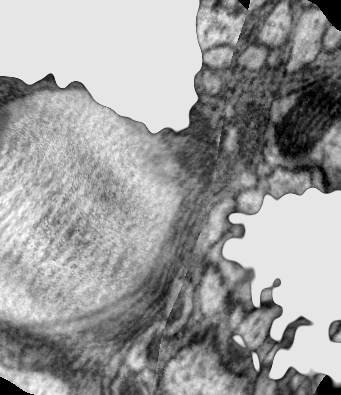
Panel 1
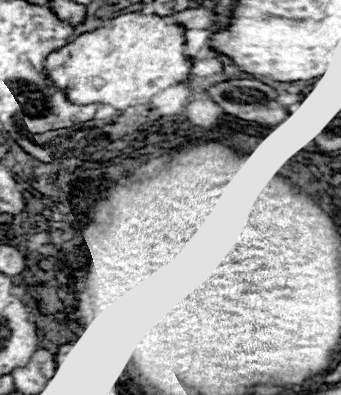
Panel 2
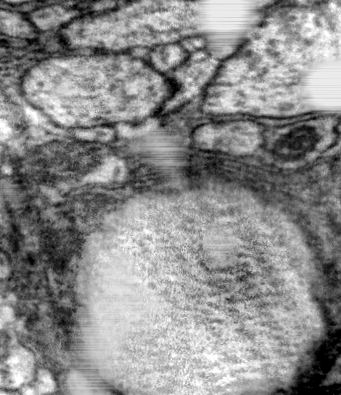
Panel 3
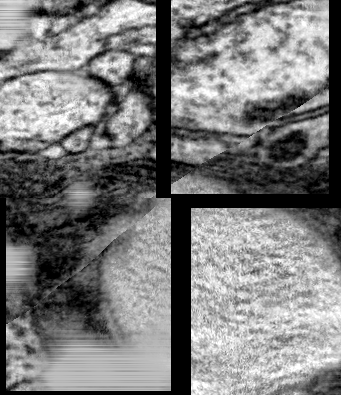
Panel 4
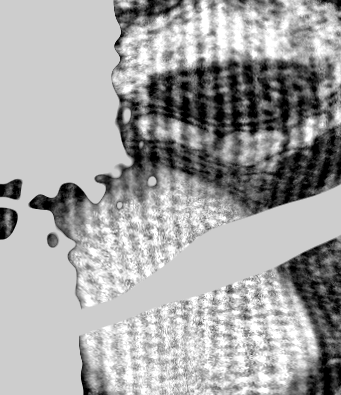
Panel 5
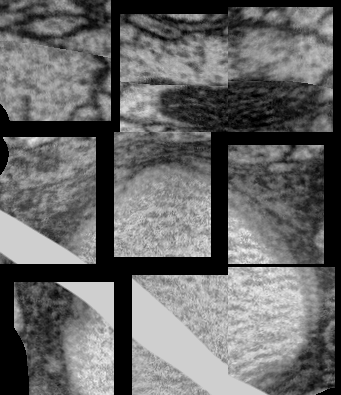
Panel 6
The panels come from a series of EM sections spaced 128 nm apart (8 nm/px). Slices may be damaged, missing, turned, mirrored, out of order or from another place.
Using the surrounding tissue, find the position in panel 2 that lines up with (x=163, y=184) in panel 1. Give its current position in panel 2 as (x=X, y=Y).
(x=134, y=192)

